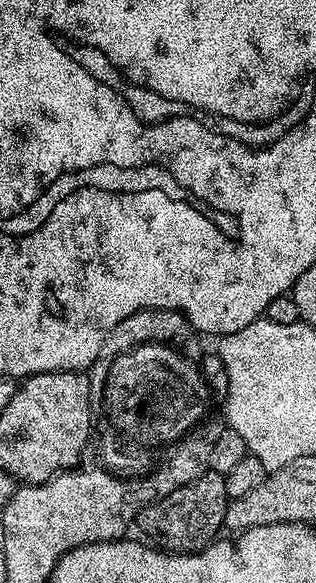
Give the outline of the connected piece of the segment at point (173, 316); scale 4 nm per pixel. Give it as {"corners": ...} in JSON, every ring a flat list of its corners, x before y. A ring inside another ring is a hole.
{"corners":[[148,308,131,314,131,318,123,318,123,322,119,322,115,326,115,330,111,330,111,334,107,334,107,342,103,342,103,350,99,350,99,358,95,358,95,362,87,370,90,398,94,402,100,401,101,391,104,390,107,382,108,371,112,369,113,360,121,353,127,353,141,345,149,346,154,342,160,342,162,345,175,348,182,357,197,362,200,361,199,358,201,356,200,339,202,340,202,337,197,329,193,327,193,323,182,312,176,312,175,310],[152,340,157,341,152,342]]}

